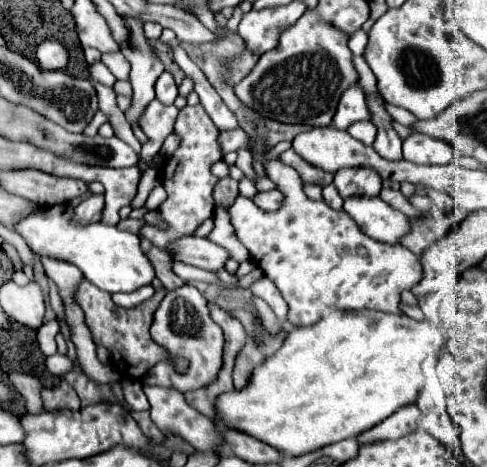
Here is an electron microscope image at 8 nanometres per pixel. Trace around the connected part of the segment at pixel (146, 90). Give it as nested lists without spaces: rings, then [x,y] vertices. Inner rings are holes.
[[[122,17],[126,25],[130,25],[130,49],[122,49],[124,57],[130,61],[130,85],[134,89],[132,107],[126,111],[126,119],[134,125],[142,115],[144,107],[154,99],[154,83],[164,71],[164,63],[150,47],[148,39],[144,37],[144,23],[134,21],[134,17]]]

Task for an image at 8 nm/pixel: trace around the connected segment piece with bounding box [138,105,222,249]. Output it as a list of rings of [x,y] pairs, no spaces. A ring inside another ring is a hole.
[[[186,105],[184,109],[180,109],[174,133],[182,137],[182,143],[164,167],[164,187],[168,191],[168,199],[158,209],[160,215],[168,221],[170,229],[162,231],[162,229],[156,229],[156,227],[144,223],[142,233],[138,233],[140,237],[146,237],[152,245],[156,245],[160,249],[168,249],[170,241],[174,241],[178,237],[192,235],[192,231],[196,231],[196,227],[202,225],[212,215],[212,211],[214,211],[212,189],[218,179],[210,173],[210,165],[214,161],[222,159],[222,153],[220,153],[220,147],[216,141],[218,129],[214,129],[214,123],[210,121],[210,117],[202,109],[202,105],[194,105],[194,107]]]

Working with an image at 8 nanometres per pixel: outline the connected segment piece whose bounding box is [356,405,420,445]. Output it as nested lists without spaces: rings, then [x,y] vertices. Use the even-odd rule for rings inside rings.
[[[416,405],[402,407],[396,413],[392,413],[388,419],[384,419],[382,423],[368,429],[366,433],[360,433],[356,441],[360,445],[368,445],[374,441],[388,441],[394,437],[404,437],[404,433],[414,433],[414,429],[418,429],[418,419],[420,419],[420,411]]]

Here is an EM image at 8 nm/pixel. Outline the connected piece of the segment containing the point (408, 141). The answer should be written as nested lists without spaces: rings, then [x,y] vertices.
[[[412,133],[404,139],[404,159],[416,165],[444,165],[454,161],[454,149],[450,143],[430,139],[422,133]]]

